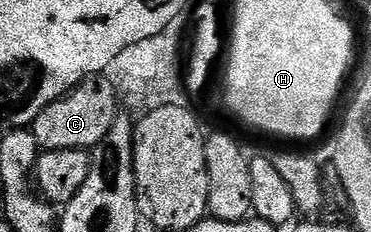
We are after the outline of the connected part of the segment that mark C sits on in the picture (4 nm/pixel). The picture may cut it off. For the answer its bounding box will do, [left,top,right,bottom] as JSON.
[31,79,119,150]

